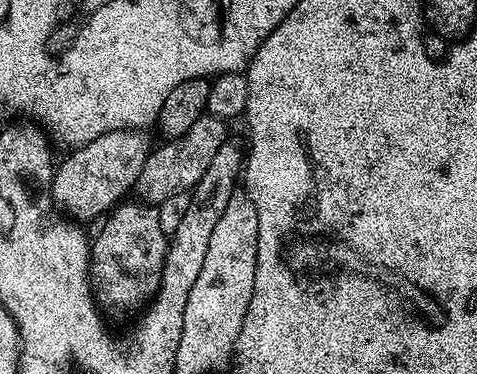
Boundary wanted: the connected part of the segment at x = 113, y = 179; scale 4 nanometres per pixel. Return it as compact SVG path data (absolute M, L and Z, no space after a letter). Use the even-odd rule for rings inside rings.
M119 129L118 131L110 131L106 135L102 135L98 139L94 139L90 143L86 143L85 145L81 145L79 147L73 148L71 150L72 153L68 158L65 159L64 162L57 164L55 166L54 172L52 174L52 184L50 186L50 196L52 199L52 204L55 206L57 210L61 209L61 214L67 215L71 220L77 223L85 223L84 221L92 221L97 217L97 219L103 218L105 214L109 211L116 208L117 205L121 204L129 196L127 193L130 193L130 190L135 186L136 180L138 179L138 175L142 171L142 163L146 163L146 159L148 158L148 154L152 152L154 145L153 142L148 142L147 132L141 131L139 129Z

